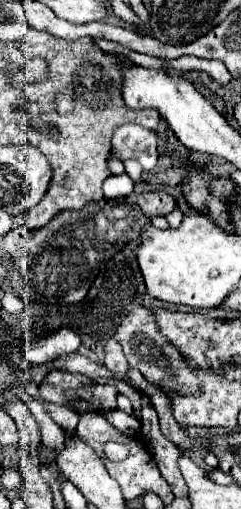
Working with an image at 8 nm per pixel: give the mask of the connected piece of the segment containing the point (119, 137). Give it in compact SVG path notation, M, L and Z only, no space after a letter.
M122 125L114 131L112 155L120 161L138 159L142 161L142 169L150 171L158 163L156 133L140 125Z

